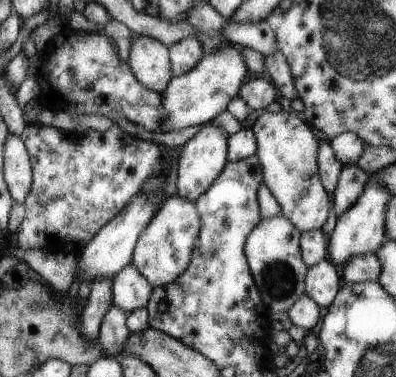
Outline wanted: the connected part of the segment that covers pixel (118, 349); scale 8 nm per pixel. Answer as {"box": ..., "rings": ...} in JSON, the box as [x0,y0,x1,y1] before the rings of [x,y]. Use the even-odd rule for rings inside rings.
{"box":[98,305,129,359],"rings":[[[114,305],[104,313],[98,333],[98,347],[102,347],[105,357],[120,359],[124,341],[128,339],[129,331],[125,323],[126,313]]]}

